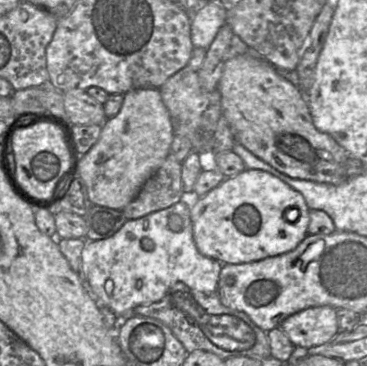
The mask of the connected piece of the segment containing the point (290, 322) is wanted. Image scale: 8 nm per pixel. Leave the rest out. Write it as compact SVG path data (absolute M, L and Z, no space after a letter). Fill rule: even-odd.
M310 307L286 318L280 328L294 346L311 349L331 341L339 333L337 309Z

